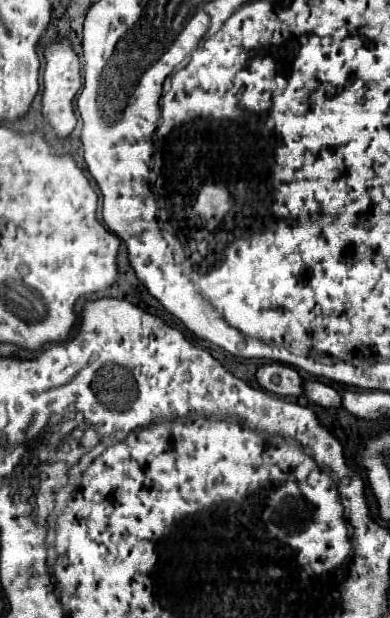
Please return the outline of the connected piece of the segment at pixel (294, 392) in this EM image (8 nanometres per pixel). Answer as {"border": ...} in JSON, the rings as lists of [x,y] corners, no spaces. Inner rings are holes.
{"border":[[[266,364],[258,368],[256,380],[264,390],[274,392],[278,396],[302,396],[304,394],[302,376],[286,364]]]}

